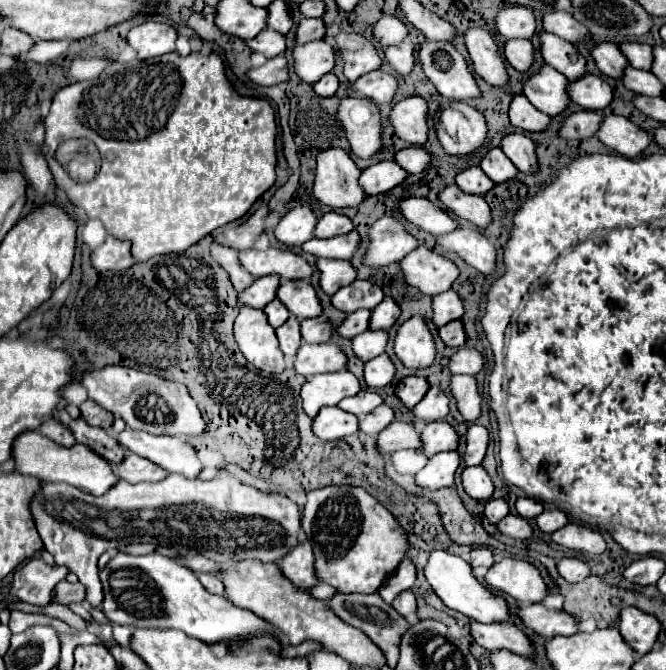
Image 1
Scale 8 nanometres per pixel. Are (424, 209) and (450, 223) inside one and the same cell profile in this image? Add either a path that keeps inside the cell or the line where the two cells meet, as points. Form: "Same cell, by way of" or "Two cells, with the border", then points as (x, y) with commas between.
Same cell, by way of (437, 218)

